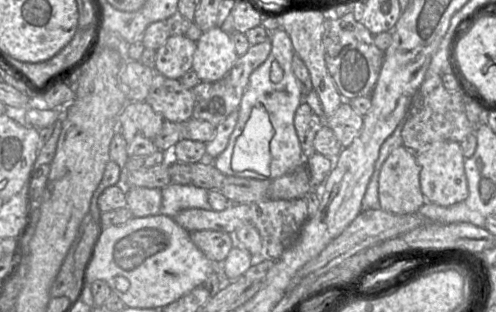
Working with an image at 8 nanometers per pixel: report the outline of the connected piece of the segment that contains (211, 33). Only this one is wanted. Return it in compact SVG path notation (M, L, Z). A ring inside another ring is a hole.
M215 26L197 40L192 69L200 81L213 83L227 74L237 57L231 34Z

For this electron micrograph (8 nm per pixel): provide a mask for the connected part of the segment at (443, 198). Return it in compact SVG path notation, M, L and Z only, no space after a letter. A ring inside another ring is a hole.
M434 142L415 152L415 157L420 166L421 191L427 202L447 207L466 200L469 191L460 143Z

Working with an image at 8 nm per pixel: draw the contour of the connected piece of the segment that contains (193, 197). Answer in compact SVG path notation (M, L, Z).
M170 183L161 189L162 206L160 214L175 217L179 212L187 209L212 210L208 201L208 190L192 184L181 185Z

